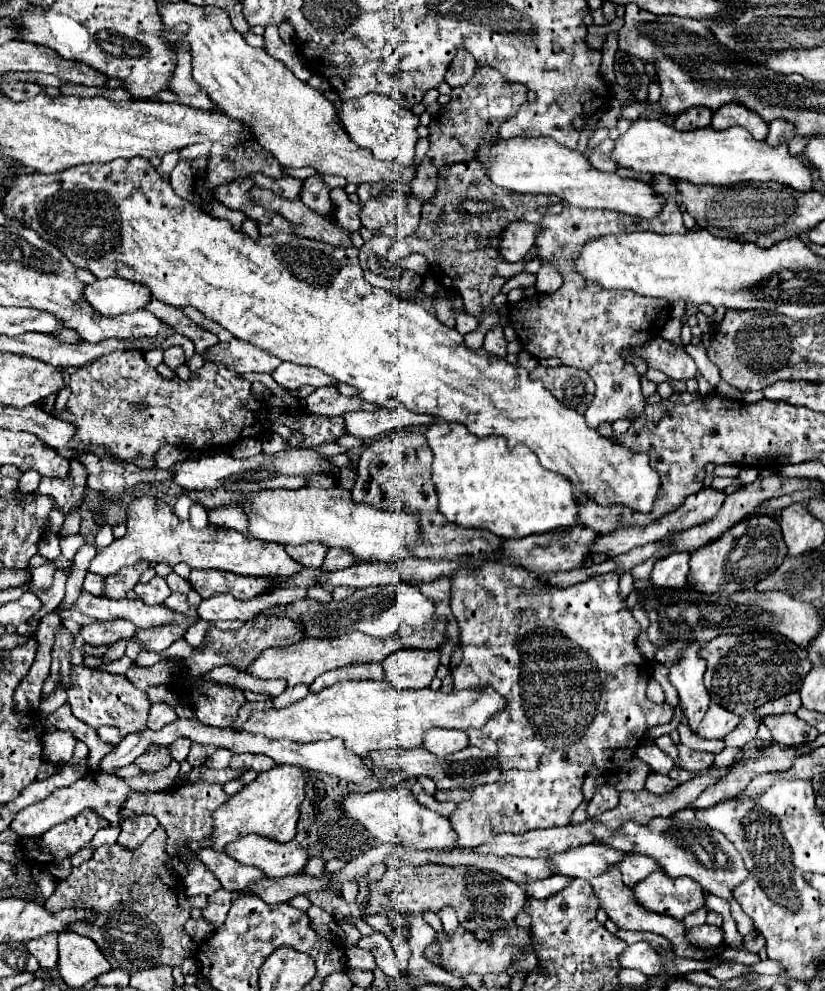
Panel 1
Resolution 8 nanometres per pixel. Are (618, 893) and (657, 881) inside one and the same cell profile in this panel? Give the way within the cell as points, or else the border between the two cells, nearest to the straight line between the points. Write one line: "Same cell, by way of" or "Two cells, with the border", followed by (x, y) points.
Two cells, with the border (631, 887), (636, 904), (639, 904), (642, 908), (682, 921)

